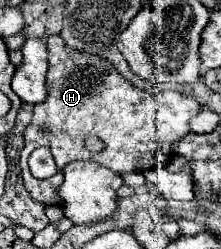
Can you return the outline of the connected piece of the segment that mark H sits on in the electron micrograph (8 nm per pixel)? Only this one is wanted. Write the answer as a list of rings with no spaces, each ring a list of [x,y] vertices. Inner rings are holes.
[[[62,36],[46,38],[46,48],[48,48],[48,74],[46,74],[48,96],[44,102],[34,104],[34,116],[30,126],[24,130],[24,148],[20,152],[24,186],[34,200],[42,204],[58,202],[56,190],[58,184],[63,182],[64,166],[72,160],[94,160],[118,174],[146,172],[148,168],[154,168],[156,162],[170,162],[170,158],[174,156],[170,144],[184,138],[190,132],[188,120],[200,108],[200,104],[192,96],[160,86],[154,86],[150,90],[136,88],[124,76],[120,76],[118,70],[108,60],[68,48]],[[42,126],[46,126],[48,132],[40,132],[38,128]],[[86,136],[102,138],[106,148],[100,154],[90,152],[84,146]],[[40,146],[50,148],[58,166],[58,172],[46,180],[34,178],[28,168],[30,152]]]

